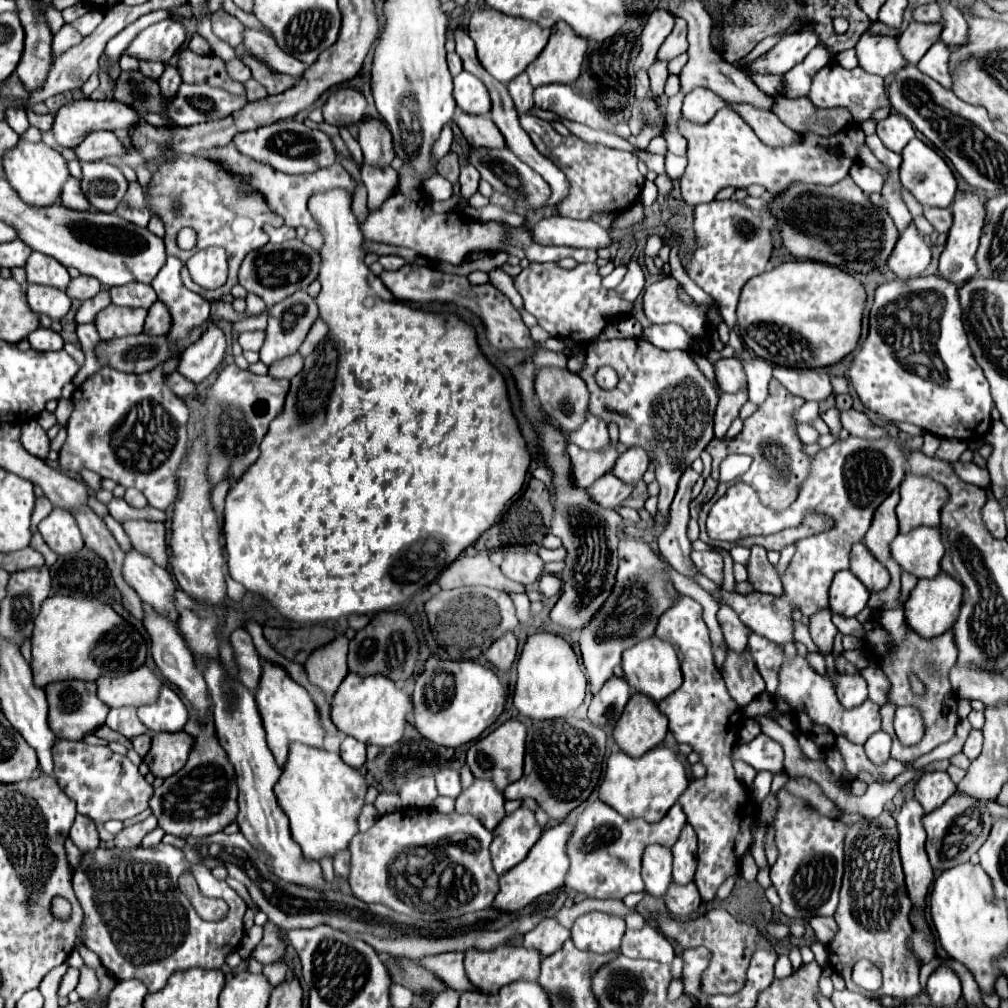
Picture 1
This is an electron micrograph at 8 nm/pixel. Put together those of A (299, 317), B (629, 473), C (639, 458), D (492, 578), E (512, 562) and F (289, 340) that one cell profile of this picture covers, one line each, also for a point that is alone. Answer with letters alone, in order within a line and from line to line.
A F
B C
D
E

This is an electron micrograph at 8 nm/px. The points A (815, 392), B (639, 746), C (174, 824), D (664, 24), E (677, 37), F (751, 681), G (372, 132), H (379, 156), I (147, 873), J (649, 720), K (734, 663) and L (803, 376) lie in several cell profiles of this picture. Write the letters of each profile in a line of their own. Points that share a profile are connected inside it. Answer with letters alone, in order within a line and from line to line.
A L
B J
C
D
E
F K
G H
I

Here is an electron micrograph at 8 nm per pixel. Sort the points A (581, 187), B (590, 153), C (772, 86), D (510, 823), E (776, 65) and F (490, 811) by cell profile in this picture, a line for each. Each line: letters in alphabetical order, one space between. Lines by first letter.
A B
C
D
E
F

